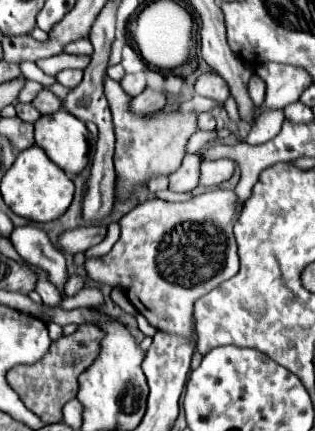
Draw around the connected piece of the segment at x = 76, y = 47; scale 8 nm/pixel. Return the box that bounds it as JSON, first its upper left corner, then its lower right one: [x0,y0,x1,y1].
[65,38,93,56]

